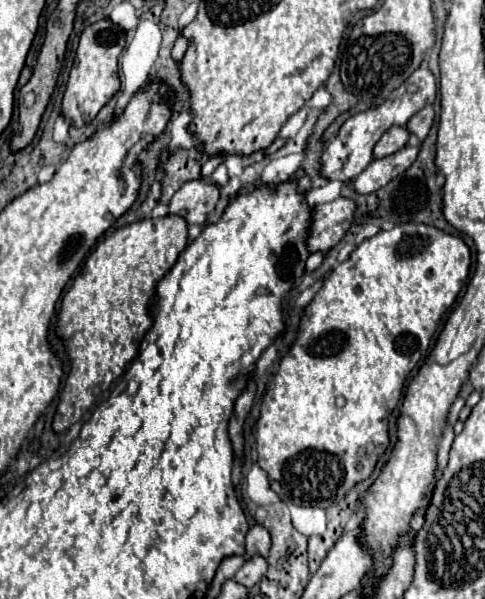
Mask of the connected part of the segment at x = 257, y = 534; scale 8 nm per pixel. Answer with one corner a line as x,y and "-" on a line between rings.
256,524
248,530
246,534
246,556
252,556
252,554
260,554
260,556
268,556
268,550
270,550
270,534
264,526

